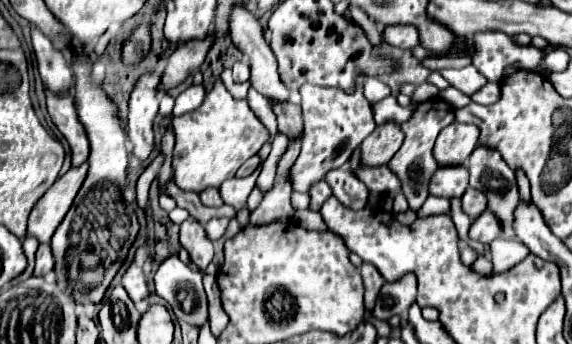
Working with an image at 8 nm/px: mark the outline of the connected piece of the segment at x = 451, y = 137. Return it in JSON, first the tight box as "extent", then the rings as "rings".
{"extent":[434,122,478,166],"rings":[[[452,122],[446,126],[434,146],[434,158],[440,166],[464,164],[478,144],[478,128],[474,124]]]}

